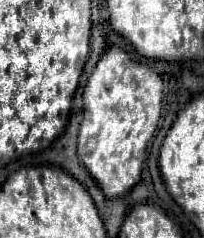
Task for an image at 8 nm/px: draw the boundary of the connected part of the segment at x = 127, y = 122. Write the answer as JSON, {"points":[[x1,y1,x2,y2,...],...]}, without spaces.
{"points":[[118,47,106,49,88,77,82,93,84,119,78,133,78,159,110,199,124,195,140,181,146,145,162,113,162,89,164,83,158,71,134,63]]}

